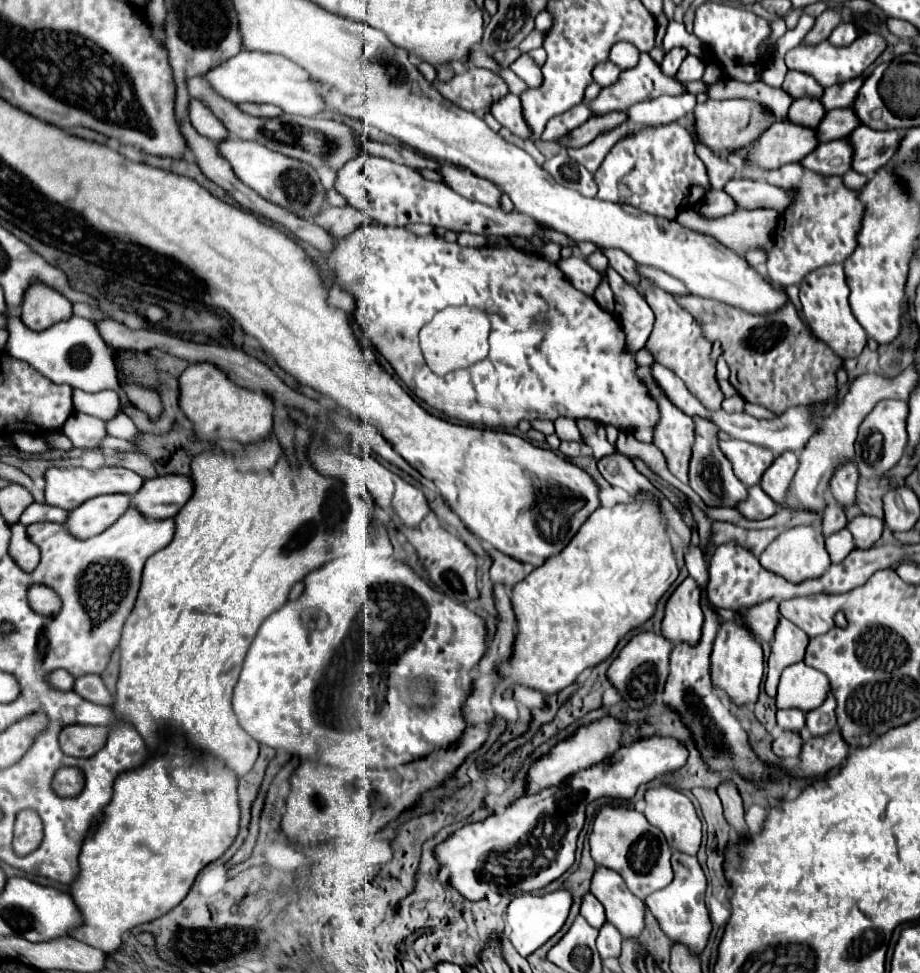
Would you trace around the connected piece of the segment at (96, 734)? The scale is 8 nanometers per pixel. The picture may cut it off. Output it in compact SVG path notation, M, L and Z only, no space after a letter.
M81 724L65 726L59 734L61 750L68 756L89 758L105 745L105 731L109 731L109 728Z

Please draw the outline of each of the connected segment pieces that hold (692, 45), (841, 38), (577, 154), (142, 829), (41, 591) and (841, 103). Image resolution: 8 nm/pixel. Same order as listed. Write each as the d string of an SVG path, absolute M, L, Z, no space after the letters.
M671 20L669 26L667 26L667 32L665 32L665 38L663 38L663 50L669 52L675 46L683 46L691 54L695 54L695 56L701 56L701 58L705 56L703 44L693 34L689 34L681 22Z
M843 22L843 24L833 28L833 32L831 32L831 36L827 40L831 44L835 44L835 46L847 46L853 40L857 40L857 28L851 22Z
M623 122L623 124L619 124L619 126L615 126L615 128L611 128L611 130L607 130L607 132L601 132L601 136L597 136L593 142L589 142L587 146L583 146L583 148L575 148L575 150L567 150L569 152L569 156L575 160L575 162L579 162L579 164L583 164L587 170L591 170L591 174L599 168L599 164L603 162L603 158L605 158L605 154L619 142L619 140L623 140L623 136L629 136L631 134L631 130L629 130L629 126L627 126L627 122Z
M171 738L171 742L165 744L165 748L155 754L155 756L149 756L149 760L137 768L137 770L131 770L127 774L121 774L119 780L115 780L115 786L113 786L113 798L111 802L103 808L103 812L99 814L99 822L95 822L87 836L85 836L85 842L83 842L83 848L81 848L81 854L79 854L79 874L77 874L77 880L69 886L69 894L75 902L75 906L81 910L81 916L83 916L83 924L79 928L75 928L71 932L73 938L77 938L79 942L85 942L89 946L95 946L99 950L103 950L105 954L111 954L115 952L119 946L121 946L121 934L143 924L143 922L151 922L163 914L167 914L169 910L173 910L189 892L191 884L195 882L197 874L201 872L201 868L205 868L209 862L217 860L229 846L231 842L235 840L237 832L239 832L239 804L237 804L237 778L231 770L227 770L221 762L213 760L213 758L197 758L197 756L191 756L191 752L185 748L185 744L179 740L179 738Z
M33 584L28 590L28 601L35 612L45 616L56 615L62 606L59 596L45 584Z
M859 76L855 80L847 80L843 84L835 84L835 86L827 88L821 96L823 108L827 108L827 112L835 110L835 108L849 108L853 104L855 94L859 92L861 84L863 84L863 78Z

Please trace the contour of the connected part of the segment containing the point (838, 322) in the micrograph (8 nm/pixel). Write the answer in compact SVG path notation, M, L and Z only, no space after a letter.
M827 264L827 268L817 268L815 272L809 272L803 276L803 284L799 284L799 300L801 300L801 312L811 326L813 334L825 342L837 356L841 358L855 358L867 344L867 334L861 328L861 324L851 316L849 308L849 288L845 284L845 274L841 264Z

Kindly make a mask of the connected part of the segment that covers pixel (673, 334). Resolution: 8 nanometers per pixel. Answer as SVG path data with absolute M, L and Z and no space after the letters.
M645 278L639 284L639 292L643 294L643 298L647 300L647 304L651 306L651 310L655 314L653 332L647 338L645 348L653 354L655 362L659 362L665 368L669 368L671 372L675 372L687 384L689 392L695 398L699 398L699 402L705 408L711 408L711 412L721 410L721 402L725 400L725 396L723 396L723 392L721 392L721 388L719 388L719 384L715 380L715 362L709 358L711 342L707 342L701 336L697 320L687 310L683 310L669 292L661 290L659 286L651 284Z

